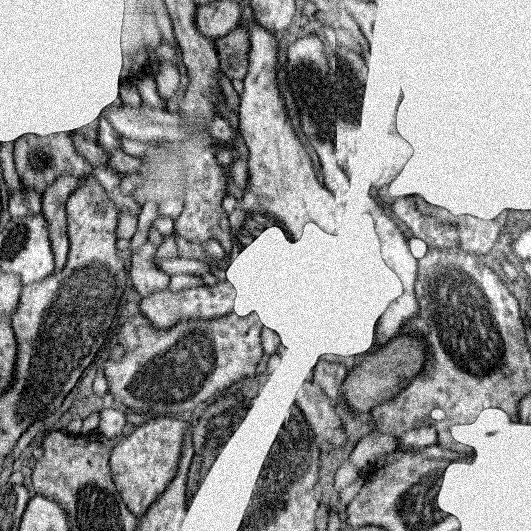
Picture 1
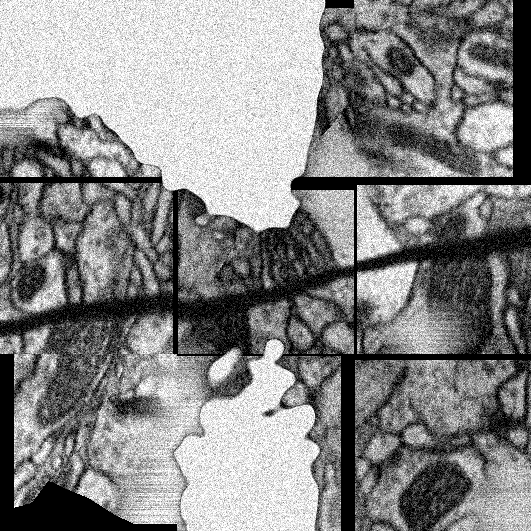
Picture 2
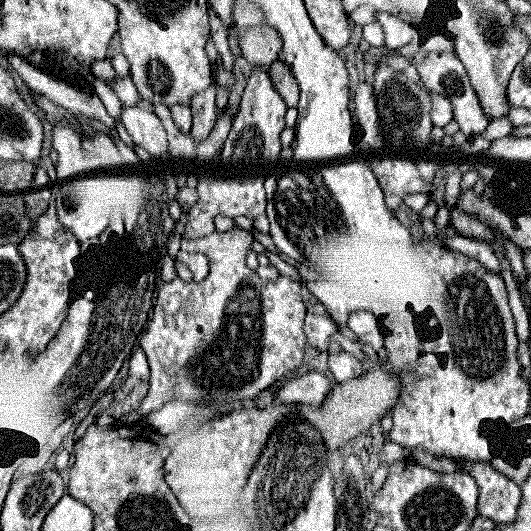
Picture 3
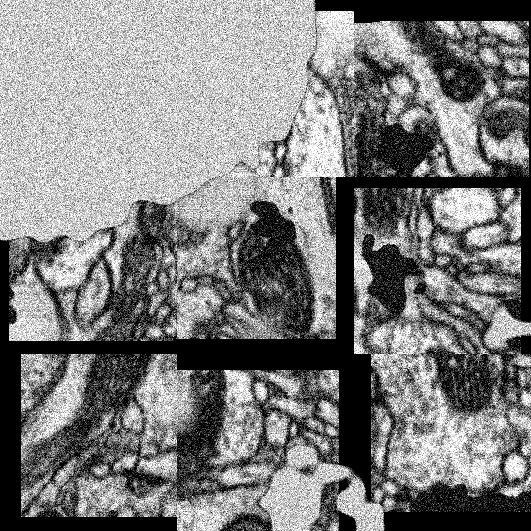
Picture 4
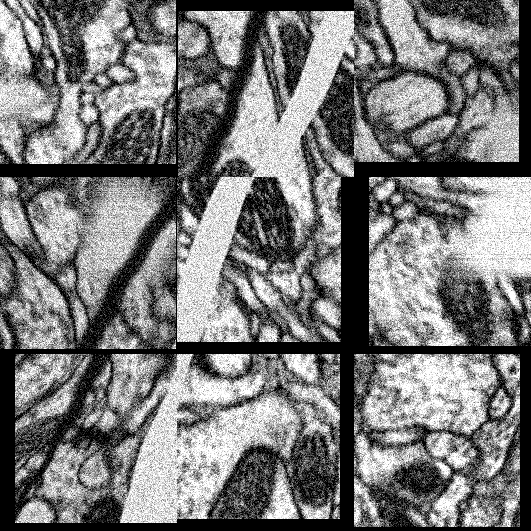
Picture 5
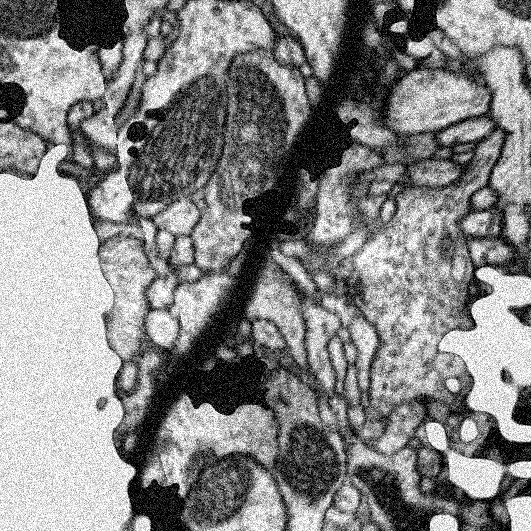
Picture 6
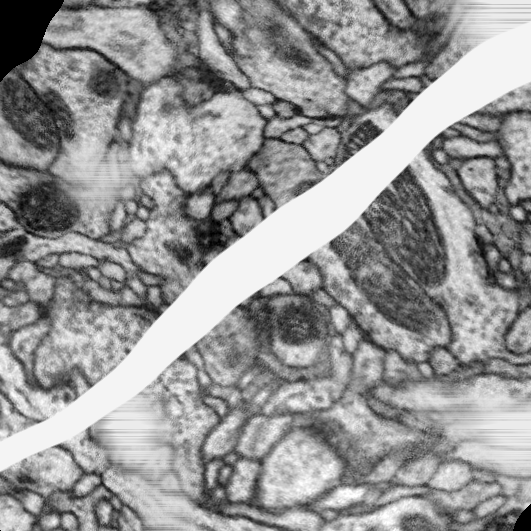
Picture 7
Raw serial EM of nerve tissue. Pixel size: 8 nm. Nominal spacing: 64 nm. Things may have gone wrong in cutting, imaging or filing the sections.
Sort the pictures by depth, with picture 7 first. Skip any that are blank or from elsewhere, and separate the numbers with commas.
7, 6, 5, 4, 3, 2, 1

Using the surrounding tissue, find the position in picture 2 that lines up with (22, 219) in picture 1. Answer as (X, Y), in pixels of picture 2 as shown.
(36, 263)

